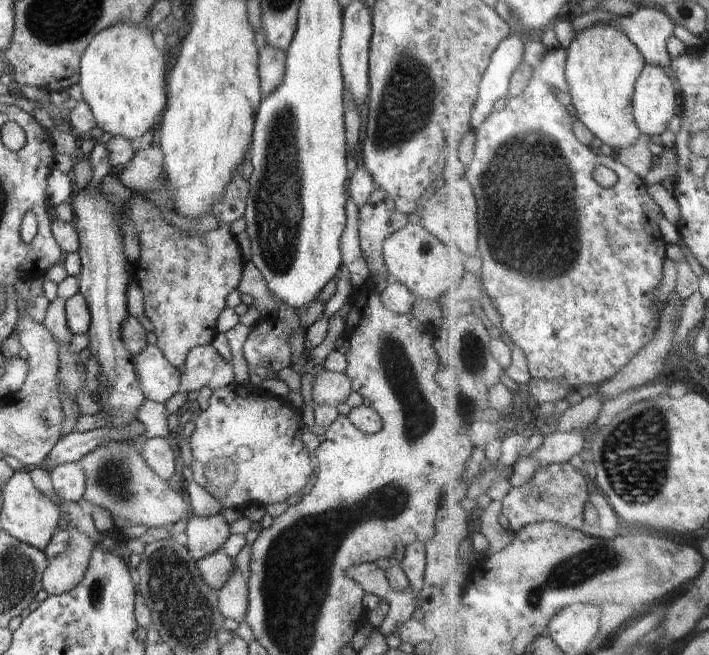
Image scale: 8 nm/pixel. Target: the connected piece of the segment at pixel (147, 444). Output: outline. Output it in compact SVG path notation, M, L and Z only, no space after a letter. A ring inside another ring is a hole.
M166 437L145 438L140 453L162 480L169 481L173 478L176 473L176 456Z

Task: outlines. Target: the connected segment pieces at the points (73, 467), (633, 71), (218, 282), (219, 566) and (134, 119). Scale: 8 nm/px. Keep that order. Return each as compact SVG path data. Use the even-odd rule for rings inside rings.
M62 463L49 474L60 499L77 503L85 495L86 475L79 463Z
M602 24L578 33L568 50L567 75L575 114L614 150L636 146L641 130L635 117L635 92L648 63L641 48L615 25Z
M239 168L224 194L212 205L212 212L215 220L219 222L219 228L190 238L186 237L183 231L168 224L156 204L144 195L134 193L125 205L124 213L134 223L140 241L141 253L133 266L134 282L138 283L143 292L144 312L155 328L157 338L155 345L163 352L166 360L177 369L185 363L187 354L194 347L210 345L213 342L213 338L218 334L216 321L222 309L226 308L227 296L239 287L245 260L229 228L231 222L242 218L245 213L249 183L243 180L242 175Z
M218 550L196 561L196 566L204 582L216 592L228 584L228 579L235 571L235 562L223 550Z
M118 21L117 23L108 25L104 30L96 33L96 36L92 37L89 45L85 48L84 54L82 54L79 64L79 86L83 92L83 99L90 105L91 111L93 112L96 124L102 128L104 132L113 134L114 137L124 137L128 140L136 140L140 138L142 134L149 131L151 128L157 126L160 115L167 105L167 70L166 70L166 51L162 51L154 45L152 41L152 29L148 31L140 25L134 24L132 21Z

